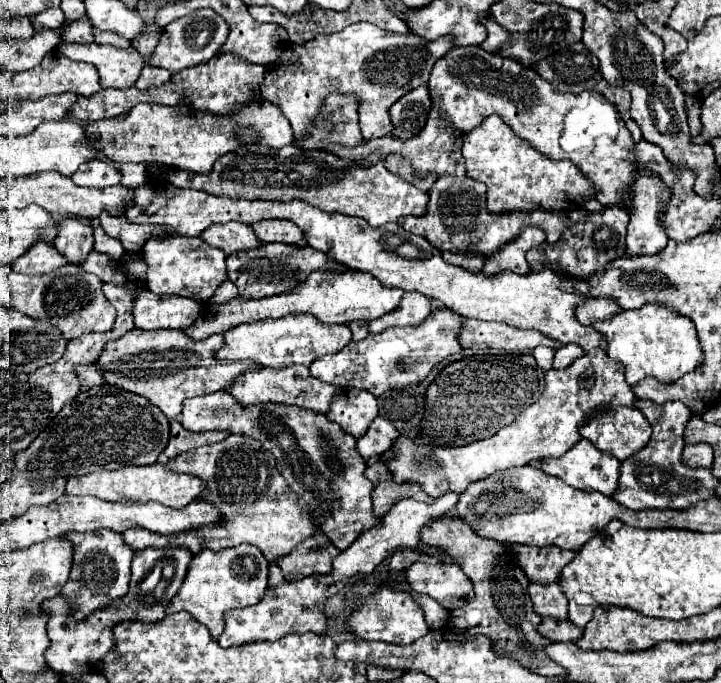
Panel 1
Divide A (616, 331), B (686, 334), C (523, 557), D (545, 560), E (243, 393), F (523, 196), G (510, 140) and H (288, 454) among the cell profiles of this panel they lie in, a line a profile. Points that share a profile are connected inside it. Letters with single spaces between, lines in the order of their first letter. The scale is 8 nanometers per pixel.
A B
C D
E
F G
H

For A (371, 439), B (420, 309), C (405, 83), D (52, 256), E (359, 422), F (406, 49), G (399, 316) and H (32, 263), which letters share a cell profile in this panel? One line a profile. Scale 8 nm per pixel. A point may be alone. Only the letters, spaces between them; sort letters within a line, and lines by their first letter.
A
B G
C F
D H
E

